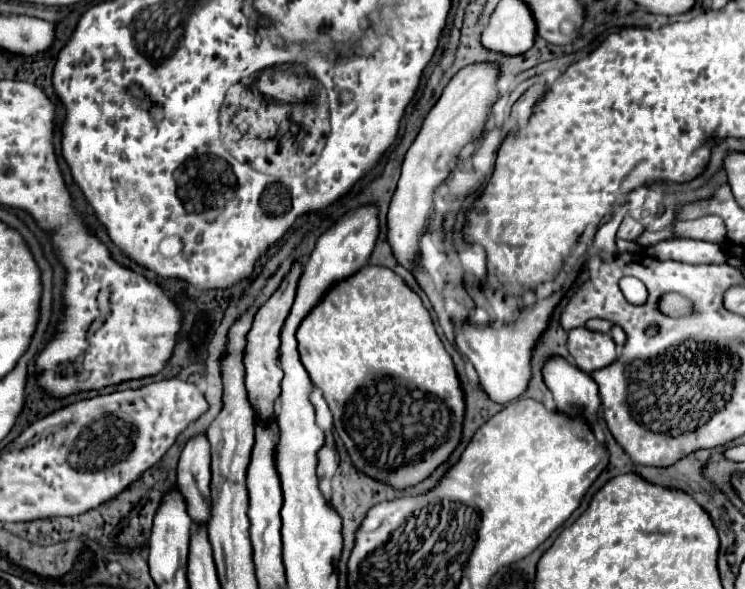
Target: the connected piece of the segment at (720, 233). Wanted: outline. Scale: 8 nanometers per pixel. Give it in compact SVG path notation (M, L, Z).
M703 216L697 220L677 220L675 222L675 236L695 238L695 240L707 240L715 244L723 244L727 240L725 236L725 224L719 216Z

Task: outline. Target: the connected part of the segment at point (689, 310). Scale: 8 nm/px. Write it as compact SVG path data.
M677 292L663 294L659 304L657 304L657 308L659 308L661 314L671 316L671 318L681 318L681 316L693 314L693 304L685 296L681 296Z

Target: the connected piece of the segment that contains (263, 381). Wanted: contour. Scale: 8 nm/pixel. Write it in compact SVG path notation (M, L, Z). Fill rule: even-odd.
M301 260L293 262L291 272L283 278L277 292L259 308L259 312L255 316L255 322L253 322L253 328L247 334L249 338L247 338L247 348L245 348L245 372L247 372L245 374L245 384L247 384L247 392L249 392L249 400L253 404L253 410L263 420L271 420L275 416L275 410L273 410L275 400L281 394L279 384L281 384L281 378L283 378L283 370L277 364L279 362L279 332L281 332L281 326L283 326L283 322L285 322L285 318L291 310L301 272L303 272Z

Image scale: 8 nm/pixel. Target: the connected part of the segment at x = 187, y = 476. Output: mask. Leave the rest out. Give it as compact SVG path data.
M197 434L183 448L177 466L177 488L183 490L189 516L197 524L209 520L209 508L211 508L209 464L211 464L209 440L205 434Z

